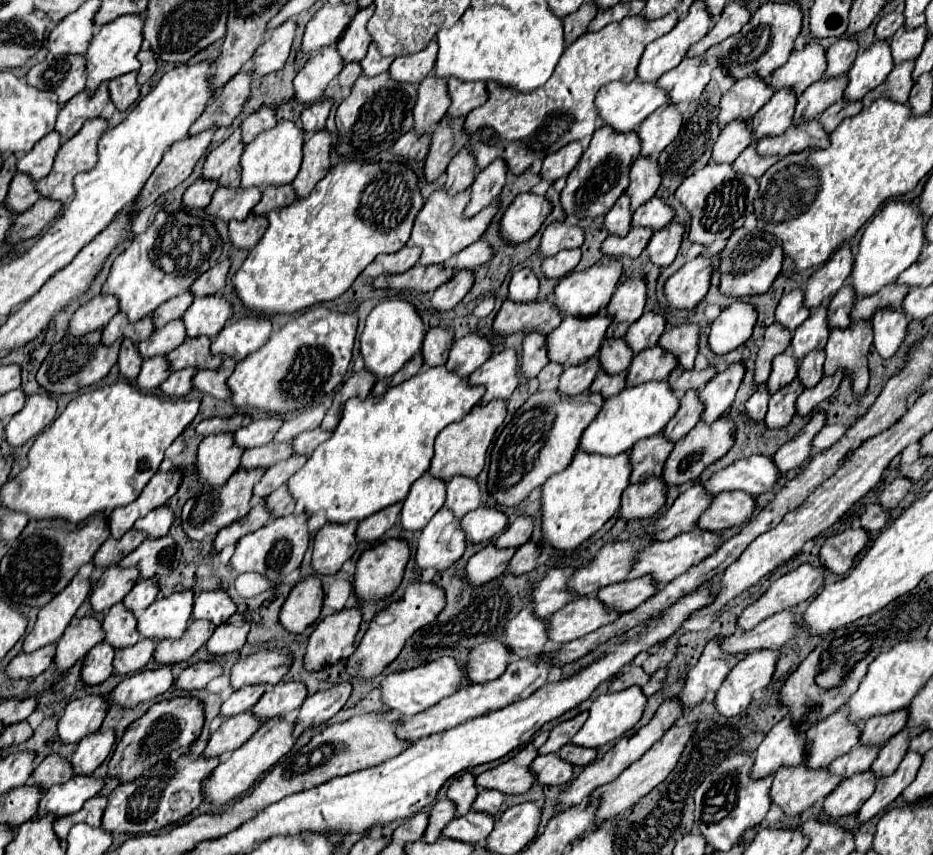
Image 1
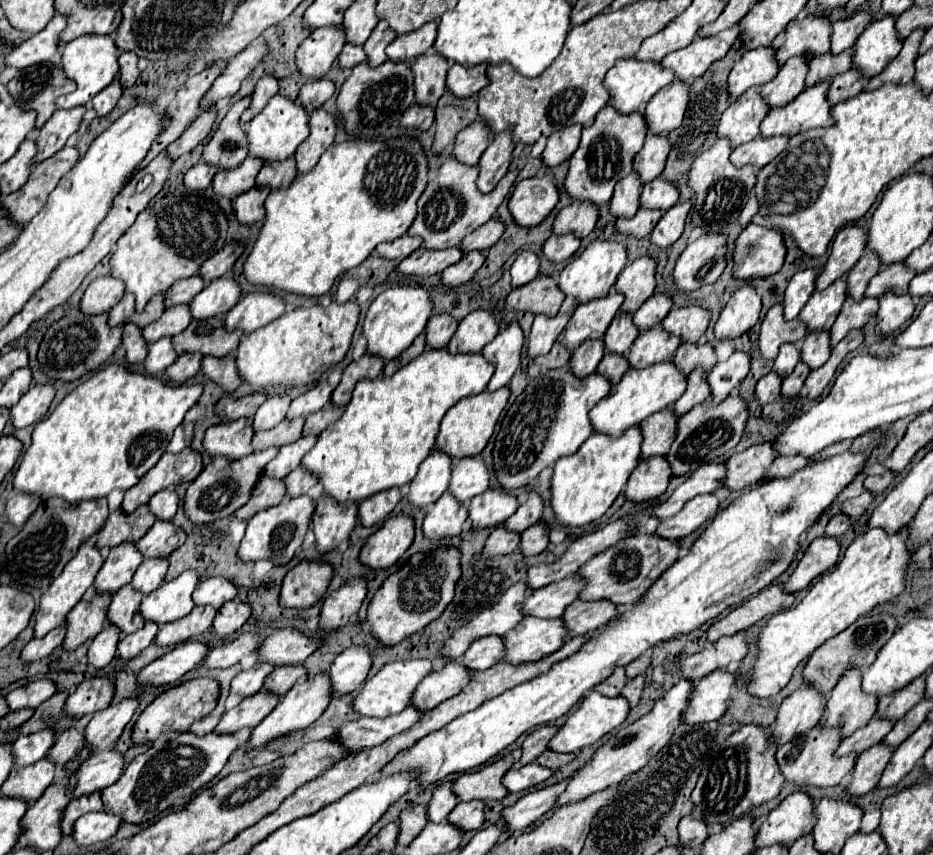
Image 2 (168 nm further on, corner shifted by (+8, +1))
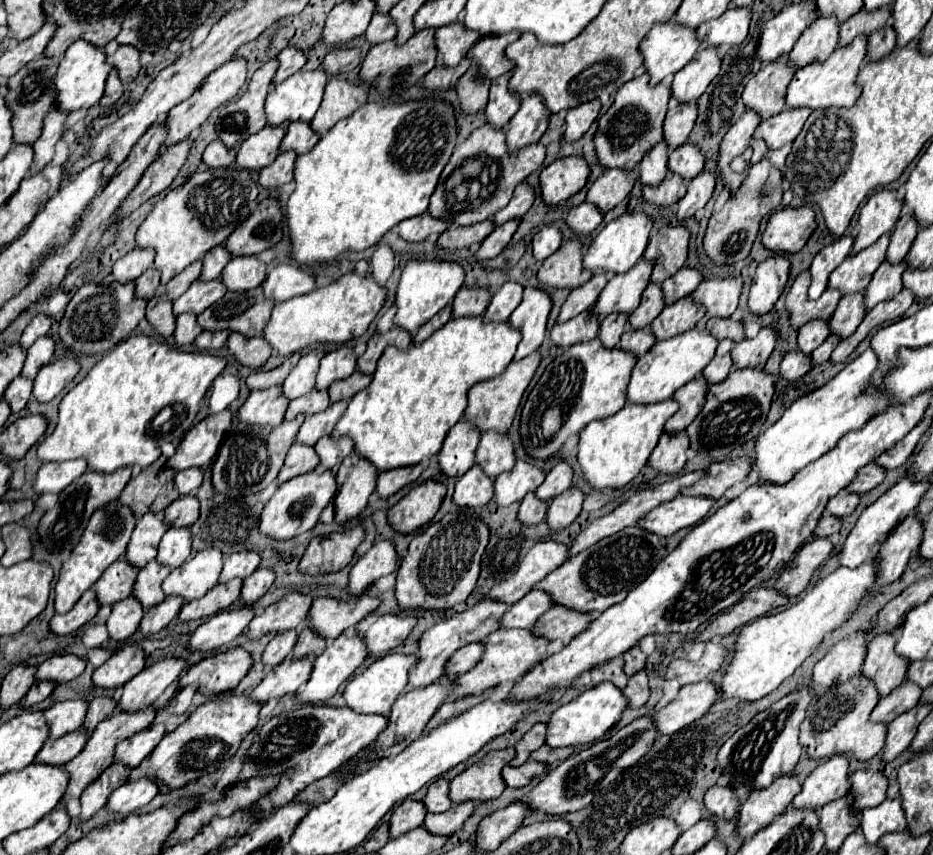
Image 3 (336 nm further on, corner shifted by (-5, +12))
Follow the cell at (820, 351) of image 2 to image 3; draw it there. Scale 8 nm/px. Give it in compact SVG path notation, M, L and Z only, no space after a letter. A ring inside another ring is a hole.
M850 293L844 295L838 303L838 309L834 311L830 319L830 329L832 333L838 333L842 337L850 337L856 327L862 323L866 317L866 305L864 305L864 293Z

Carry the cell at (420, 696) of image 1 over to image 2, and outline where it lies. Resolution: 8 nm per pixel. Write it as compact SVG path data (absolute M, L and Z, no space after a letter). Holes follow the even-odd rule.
M405 660L405 662L389 662L385 664L371 680L367 680L363 684L363 688L359 690L359 694L353 700L353 706L357 712L361 712L361 716L377 716L377 718L385 718L385 716L393 716L403 712L405 708L409 708L411 698L415 688L419 686L419 682L433 670L431 660Z

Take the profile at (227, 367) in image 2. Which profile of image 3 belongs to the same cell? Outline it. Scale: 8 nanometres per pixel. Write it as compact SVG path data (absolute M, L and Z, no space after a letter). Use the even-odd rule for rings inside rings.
M230 333L226 347L230 355L234 355L242 365L248 365L252 369L260 369L272 355L272 347L266 343L264 337L246 339L240 333Z

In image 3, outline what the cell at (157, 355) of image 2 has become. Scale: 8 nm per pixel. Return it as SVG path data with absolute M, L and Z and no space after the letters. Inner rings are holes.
M182 313L178 317L176 331L174 331L174 339L178 345L190 345L200 333L202 333L202 327L196 323L194 313Z

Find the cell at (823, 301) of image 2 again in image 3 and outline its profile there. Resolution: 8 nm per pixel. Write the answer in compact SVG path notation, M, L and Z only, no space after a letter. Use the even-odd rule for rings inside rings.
M890 233L882 235L874 245L870 245L868 249L862 249L854 255L848 255L838 267L836 271L830 275L830 289L838 289L842 291L842 295L848 293L860 293L866 289L866 285L870 283L874 271L880 267L880 263L886 257L886 249L890 243Z

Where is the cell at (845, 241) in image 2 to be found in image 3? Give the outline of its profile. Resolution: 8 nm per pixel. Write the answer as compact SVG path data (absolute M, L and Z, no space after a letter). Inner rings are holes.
M880 189L868 197L866 205L860 211L858 235L854 239L852 253L870 247L880 235L892 231L902 211L902 199L898 199L898 191Z

